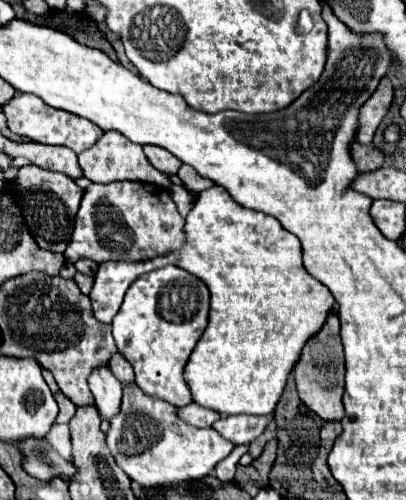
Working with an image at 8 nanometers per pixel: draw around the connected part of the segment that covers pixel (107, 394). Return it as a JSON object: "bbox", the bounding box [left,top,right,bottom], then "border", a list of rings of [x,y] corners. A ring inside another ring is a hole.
{"bbox":[88,368,122,420],"border":[[[94,368],[90,374],[88,386],[94,394],[98,412],[102,418],[110,420],[114,414],[118,414],[120,408],[120,398],[122,398],[122,384],[118,378],[112,376],[110,368]]]}

